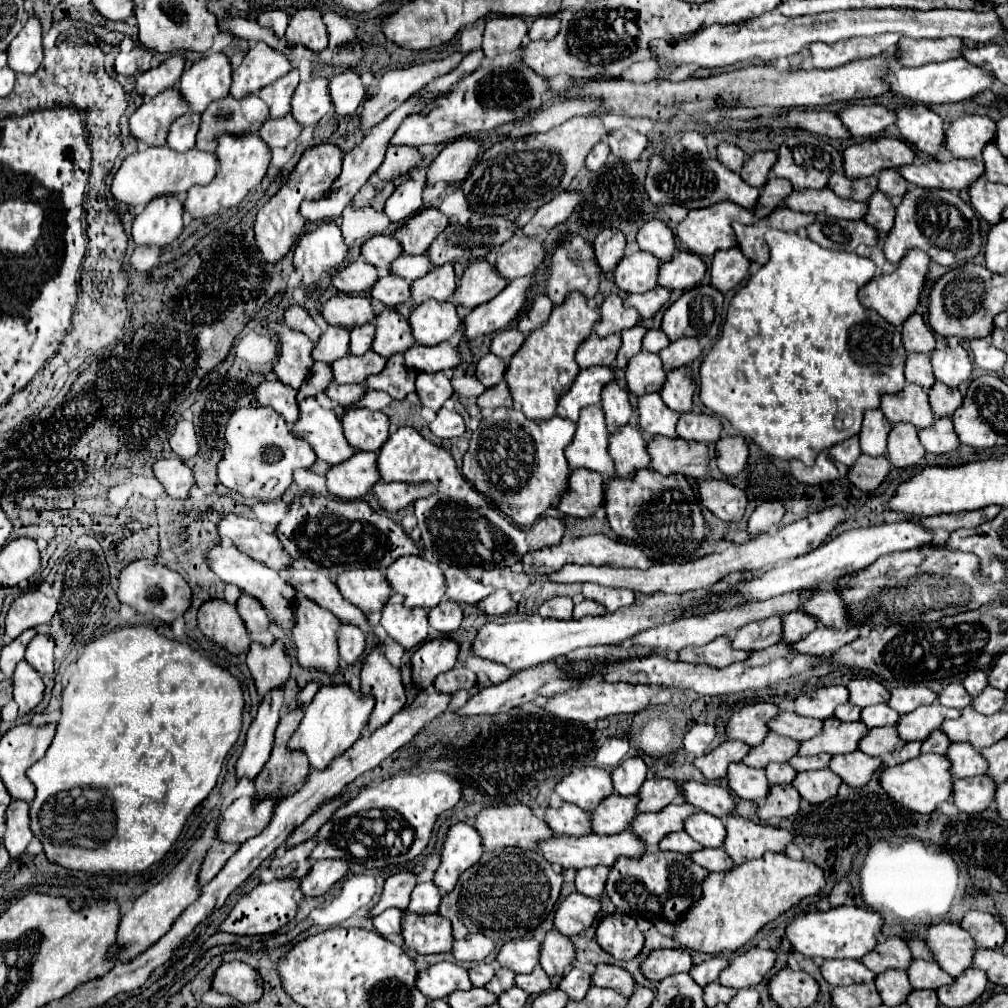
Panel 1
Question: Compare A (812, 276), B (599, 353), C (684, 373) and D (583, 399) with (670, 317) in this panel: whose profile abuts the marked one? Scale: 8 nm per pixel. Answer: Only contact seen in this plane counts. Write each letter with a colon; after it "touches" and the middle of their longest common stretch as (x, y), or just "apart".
A: touches (722, 327)
B: apart
C: apart
D: apart

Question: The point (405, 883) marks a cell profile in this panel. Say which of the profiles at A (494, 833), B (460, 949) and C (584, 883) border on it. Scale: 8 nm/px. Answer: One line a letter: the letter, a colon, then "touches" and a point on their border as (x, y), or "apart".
A: apart
B: apart
C: apart

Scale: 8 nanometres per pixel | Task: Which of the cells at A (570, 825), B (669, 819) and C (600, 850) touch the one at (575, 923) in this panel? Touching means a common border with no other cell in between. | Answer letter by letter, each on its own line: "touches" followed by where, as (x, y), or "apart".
A: apart
B: apart
C: apart

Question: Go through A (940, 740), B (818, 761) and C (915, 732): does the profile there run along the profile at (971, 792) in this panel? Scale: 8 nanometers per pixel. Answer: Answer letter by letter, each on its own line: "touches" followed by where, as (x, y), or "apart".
A: apart
B: apart
C: apart

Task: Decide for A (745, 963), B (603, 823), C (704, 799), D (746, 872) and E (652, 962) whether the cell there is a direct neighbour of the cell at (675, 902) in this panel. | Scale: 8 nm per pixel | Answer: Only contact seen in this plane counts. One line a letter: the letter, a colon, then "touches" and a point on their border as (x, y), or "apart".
A: apart
B: apart
C: apart
D: touches (696, 901)
E: apart

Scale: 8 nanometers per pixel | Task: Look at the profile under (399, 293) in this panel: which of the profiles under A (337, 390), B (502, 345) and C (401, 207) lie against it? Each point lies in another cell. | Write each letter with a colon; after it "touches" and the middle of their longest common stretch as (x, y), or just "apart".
A: apart
B: apart
C: apart

